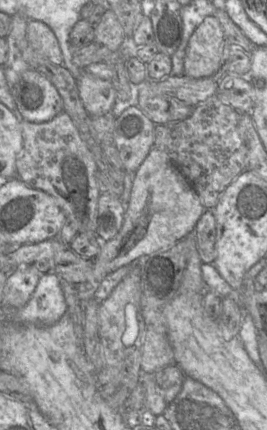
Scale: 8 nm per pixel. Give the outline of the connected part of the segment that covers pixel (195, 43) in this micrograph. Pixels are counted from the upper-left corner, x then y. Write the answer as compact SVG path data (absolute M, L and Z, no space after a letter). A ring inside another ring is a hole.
M207 16L191 35L184 57L184 75L192 78L213 76L219 68L224 35L218 19Z

